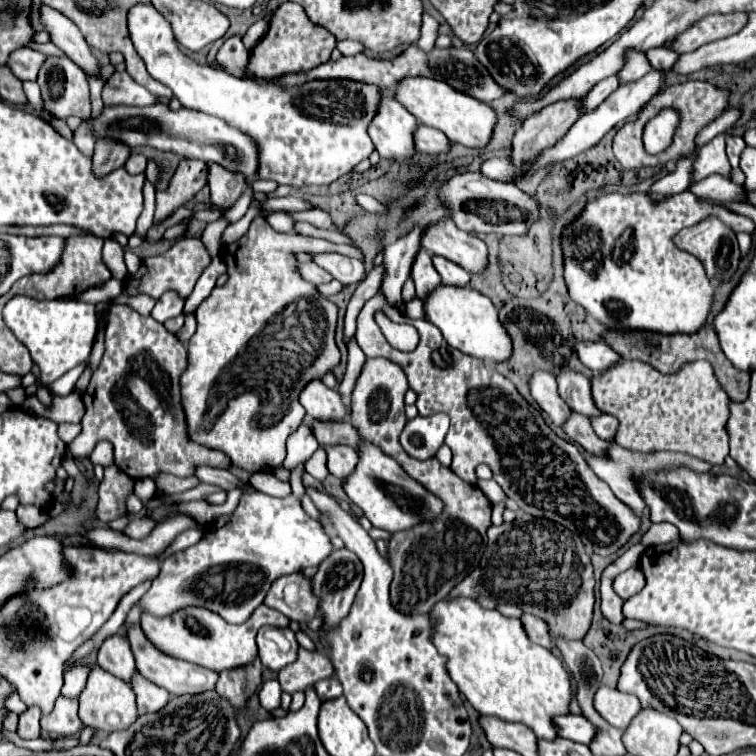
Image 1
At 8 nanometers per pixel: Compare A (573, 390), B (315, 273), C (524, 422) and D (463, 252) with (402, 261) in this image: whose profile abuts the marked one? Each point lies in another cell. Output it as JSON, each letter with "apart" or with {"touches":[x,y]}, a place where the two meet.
{"A":"apart","B":"apart","C":{"touches":[387,302]},"D":{"touches":[420,236]}}

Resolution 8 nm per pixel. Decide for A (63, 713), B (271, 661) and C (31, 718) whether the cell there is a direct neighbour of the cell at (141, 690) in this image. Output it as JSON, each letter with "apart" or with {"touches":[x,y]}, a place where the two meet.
{"A":"apart","B":"apart","C":"apart"}

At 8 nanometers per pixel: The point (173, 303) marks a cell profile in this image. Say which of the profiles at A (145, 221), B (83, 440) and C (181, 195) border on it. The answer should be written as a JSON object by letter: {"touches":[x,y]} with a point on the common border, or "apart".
{"A":"apart","B":{"touches":[156,320]},"C":"apart"}

